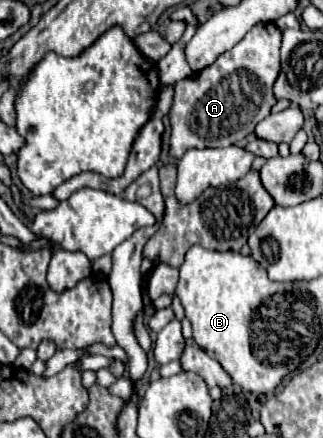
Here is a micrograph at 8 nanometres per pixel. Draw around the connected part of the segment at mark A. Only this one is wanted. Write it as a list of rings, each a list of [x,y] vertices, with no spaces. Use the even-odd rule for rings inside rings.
[[[258,23],[244,35],[240,43],[236,43],[230,51],[220,55],[212,65],[204,67],[196,73],[196,77],[186,77],[174,85],[174,101],[170,107],[170,157],[180,159],[188,149],[204,149],[204,147],[230,147],[250,135],[264,117],[270,115],[272,105],[276,103],[272,95],[272,85],[280,71],[280,39],[282,33],[274,23]]]

